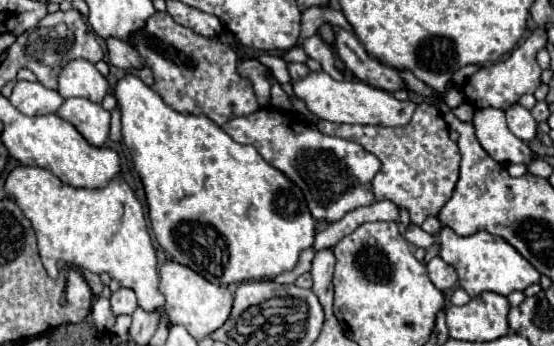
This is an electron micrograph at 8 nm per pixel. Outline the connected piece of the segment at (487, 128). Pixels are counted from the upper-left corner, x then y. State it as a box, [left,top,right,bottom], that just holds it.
[473,108,531,164]

